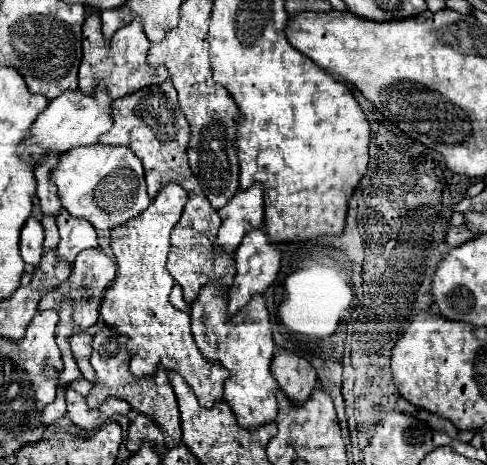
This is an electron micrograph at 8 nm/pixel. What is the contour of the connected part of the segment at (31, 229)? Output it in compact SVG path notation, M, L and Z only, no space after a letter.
M29 217L21 229L21 257L29 265L37 265L43 255L43 227L37 219Z

